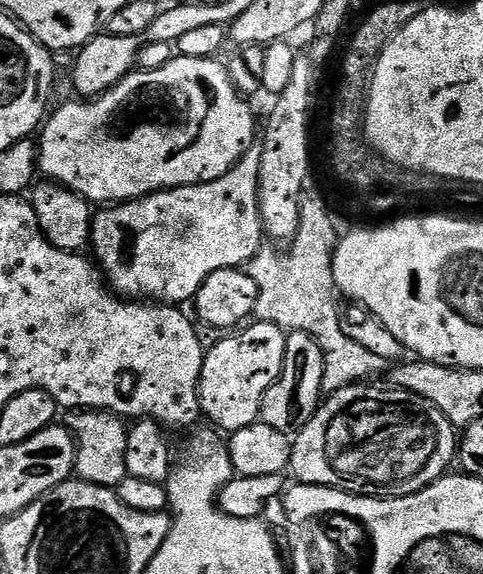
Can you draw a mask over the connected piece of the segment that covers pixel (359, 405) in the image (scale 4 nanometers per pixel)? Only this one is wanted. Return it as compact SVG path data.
M360 382L360 383L353 383L348 385L347 388L339 389L336 393L328 395L326 399L320 403L319 408L313 414L313 418L309 418L309 422L304 426L304 428L298 429L294 433L293 436L293 443L291 445L291 466L289 469L290 475L295 475L294 478L300 484L316 484L318 488L340 488L341 490L345 490L346 492L356 492L359 496L381 496L381 497L388 497L388 496L412 496L413 494L417 494L421 490L425 490L427 487L430 486L433 482L437 482L442 478L442 476L448 475L449 469L447 468L453 461L456 459L457 456L457 432L456 429L452 428L451 423L445 418L445 414L441 414L441 410L437 410L437 406L433 402L429 402L425 398L421 398L417 394L413 394L412 392L406 392L403 388L396 388L394 386L386 386L387 388L370 388L370 383L367 382Z

